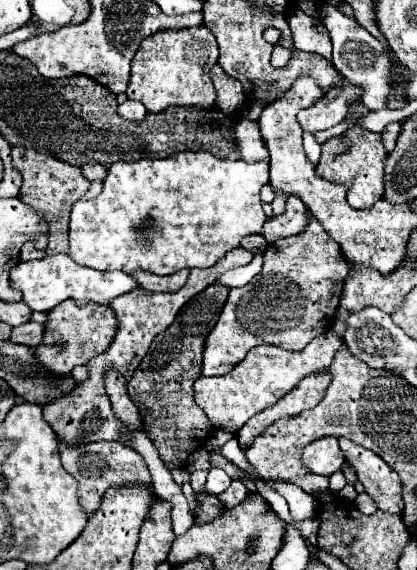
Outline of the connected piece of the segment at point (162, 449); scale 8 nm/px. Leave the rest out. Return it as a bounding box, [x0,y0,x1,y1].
[128,283,230,471]

